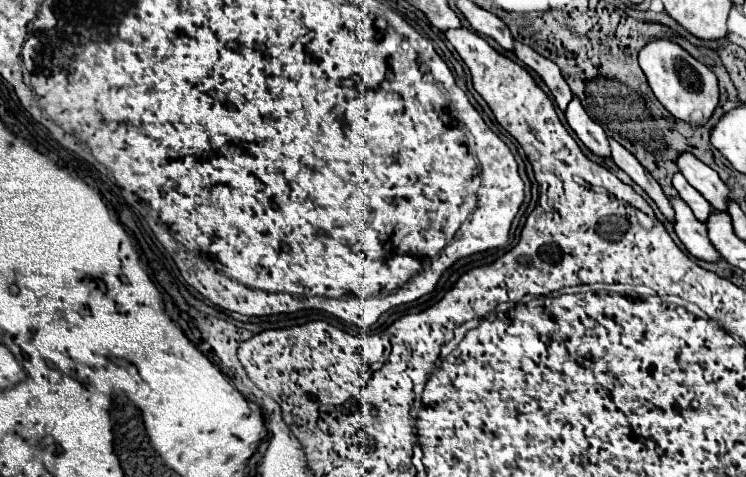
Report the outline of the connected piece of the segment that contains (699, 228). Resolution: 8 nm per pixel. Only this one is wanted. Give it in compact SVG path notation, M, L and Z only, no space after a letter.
M668 196L668 200L674 208L674 232L682 240L686 250L692 256L702 258L702 260L718 260L720 254L712 248L712 244L706 236L704 224L700 220L696 220L696 216L692 216L692 210L688 208L688 204L684 204L684 200L672 198L672 196Z

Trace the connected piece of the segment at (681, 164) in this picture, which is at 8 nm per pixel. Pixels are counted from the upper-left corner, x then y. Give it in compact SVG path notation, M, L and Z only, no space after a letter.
M682 152L676 164L678 170L684 174L684 178L712 204L712 208L726 210L726 200L730 198L730 190L710 166L700 162L700 158L696 158L692 152Z

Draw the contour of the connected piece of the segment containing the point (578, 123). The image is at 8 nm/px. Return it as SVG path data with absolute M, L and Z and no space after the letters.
M574 96L572 104L568 104L566 108L566 120L570 124L570 128L578 134L578 138L598 156L610 156L610 148L608 148L608 138L602 130L600 124L596 124L586 110L582 108L580 100Z

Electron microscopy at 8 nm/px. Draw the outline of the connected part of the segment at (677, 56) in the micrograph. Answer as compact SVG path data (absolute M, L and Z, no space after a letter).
M652 40L640 50L638 62L648 78L652 92L672 116L690 124L704 124L712 116L714 108L718 106L716 76L708 66L688 54L680 44L672 40Z

